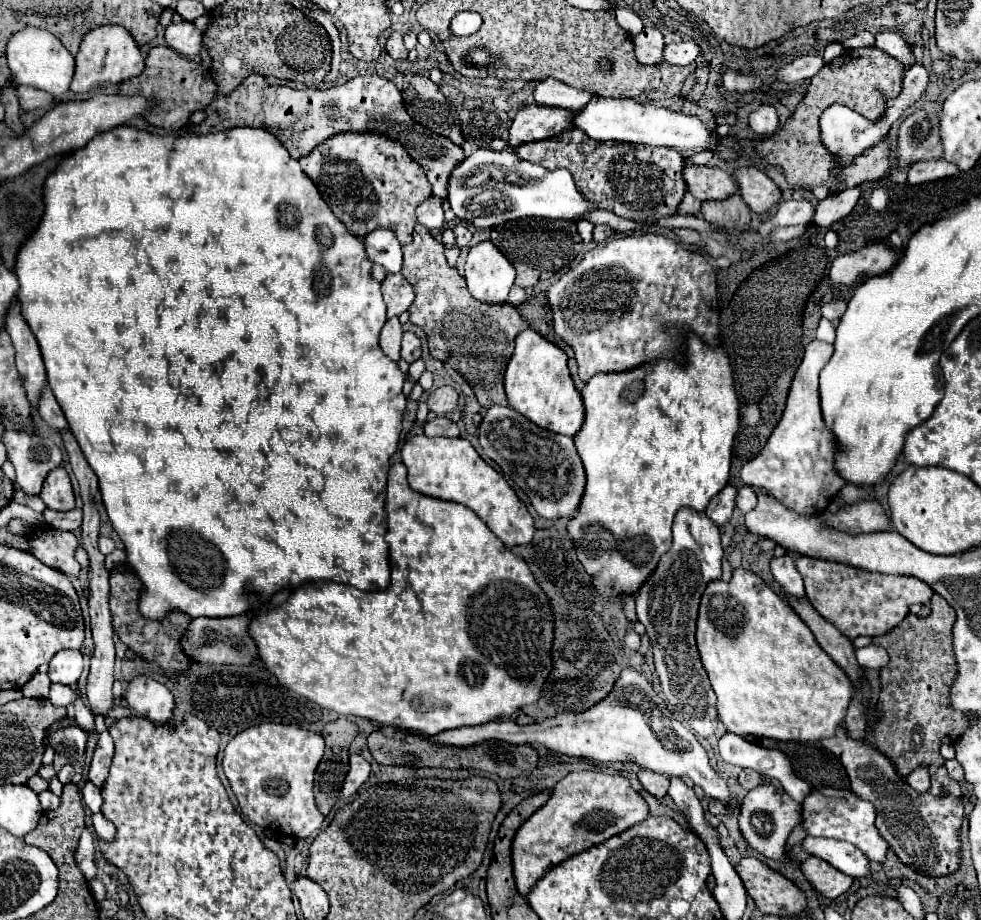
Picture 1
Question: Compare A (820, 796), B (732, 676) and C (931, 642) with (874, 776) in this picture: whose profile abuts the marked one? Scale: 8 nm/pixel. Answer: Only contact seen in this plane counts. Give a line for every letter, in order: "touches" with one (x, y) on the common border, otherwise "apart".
A: touches (875, 815)
B: touches (833, 734)
C: touches (887, 757)

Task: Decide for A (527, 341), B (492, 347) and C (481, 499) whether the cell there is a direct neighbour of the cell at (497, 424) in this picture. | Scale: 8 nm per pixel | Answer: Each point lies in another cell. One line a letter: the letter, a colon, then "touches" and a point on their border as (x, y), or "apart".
A: touches (537, 424)
B: touches (496, 404)
C: touches (502, 474)

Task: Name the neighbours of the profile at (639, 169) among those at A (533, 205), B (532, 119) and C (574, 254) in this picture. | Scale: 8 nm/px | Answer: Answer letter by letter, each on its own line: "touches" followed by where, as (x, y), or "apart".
A: touches (554, 169)
B: touches (543, 139)
C: apart

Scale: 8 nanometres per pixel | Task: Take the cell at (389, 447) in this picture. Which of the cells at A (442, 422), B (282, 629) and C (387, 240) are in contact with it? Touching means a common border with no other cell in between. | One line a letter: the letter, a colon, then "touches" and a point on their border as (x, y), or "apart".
A: apart
B: touches (384, 540)
C: touches (365, 252)

